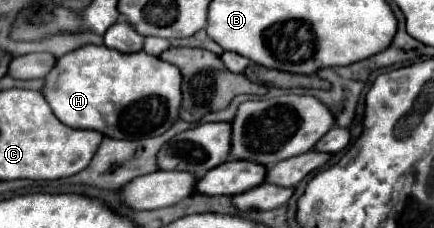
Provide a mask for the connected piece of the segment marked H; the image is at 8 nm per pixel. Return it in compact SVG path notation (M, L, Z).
M82 46L56 60L42 94L56 118L70 128L96 130L116 140L160 136L178 120L180 70L144 50L124 54L106 46Z

